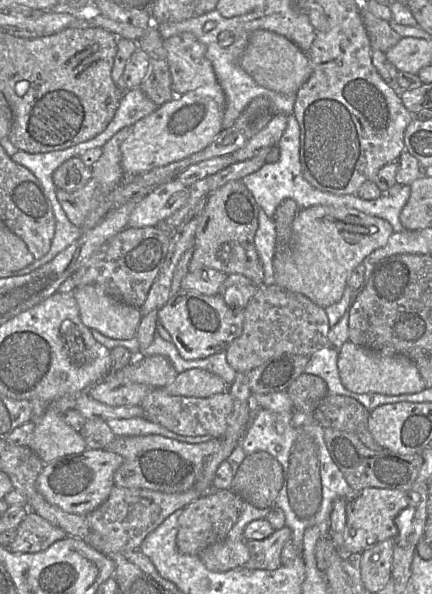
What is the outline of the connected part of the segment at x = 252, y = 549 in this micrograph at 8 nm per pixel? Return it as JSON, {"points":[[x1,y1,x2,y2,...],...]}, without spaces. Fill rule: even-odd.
{"points":[[287,526,275,530,265,539,247,541,250,558,244,567,261,570,278,569,282,566,282,549,289,541,292,541,292,532]]}

